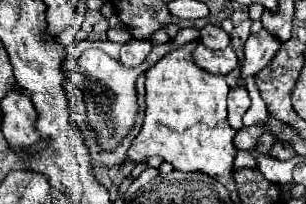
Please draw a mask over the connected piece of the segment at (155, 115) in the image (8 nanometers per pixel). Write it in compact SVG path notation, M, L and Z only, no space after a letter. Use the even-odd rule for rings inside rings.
M191 42L169 52L145 72L145 122L127 156L135 162L143 162L149 156L161 156L175 170L203 172L227 186L233 182L233 160L237 154L233 144L237 132L227 122L229 86L223 76L213 76L195 66L191 56L195 46L197 42Z

